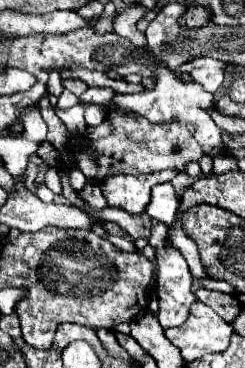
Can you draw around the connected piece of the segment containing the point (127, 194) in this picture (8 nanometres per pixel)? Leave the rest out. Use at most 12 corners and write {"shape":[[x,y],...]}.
{"shape":[[174,171],[116,175],[100,183],[110,207],[146,211],[150,189]]}

